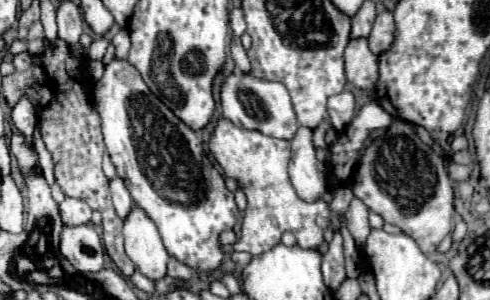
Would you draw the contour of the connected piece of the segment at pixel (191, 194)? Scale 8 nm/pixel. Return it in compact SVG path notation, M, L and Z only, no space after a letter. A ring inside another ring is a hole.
M113 58L105 66L105 74L95 84L95 88L97 90L93 90L93 98L97 96L95 104L101 116L105 146L111 162L117 168L117 174L125 180L133 202L141 206L155 222L163 244L171 256L197 270L215 270L223 260L223 250L217 238L223 230L231 230L235 226L239 210L233 200L233 192L227 190L223 176L205 156L199 138L147 88L143 78L139 76L139 70L127 60Z

